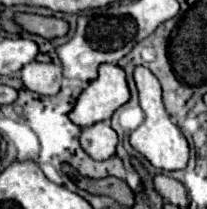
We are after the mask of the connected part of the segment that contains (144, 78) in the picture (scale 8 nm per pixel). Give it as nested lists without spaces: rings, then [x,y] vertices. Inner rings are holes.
[[[138,66],[134,70],[134,80],[136,80],[136,88],[140,94],[140,108],[146,114],[146,120],[130,134],[130,144],[134,150],[138,150],[154,168],[160,170],[180,170],[186,168],[188,164],[188,142],[184,138],[184,134],[180,132],[180,128],[172,122],[170,114],[164,110],[162,99],[162,88],[158,78],[144,66]]]

